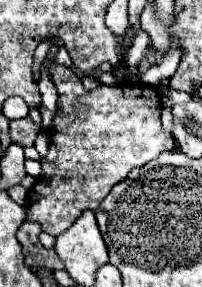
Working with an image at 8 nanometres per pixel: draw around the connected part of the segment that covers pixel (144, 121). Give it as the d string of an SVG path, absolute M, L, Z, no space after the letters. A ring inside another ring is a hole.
M51 65L49 73L59 91L59 109L53 119L55 123L51 127L53 141L49 147L49 155L45 155L41 159L43 171L37 177L35 187L29 191L25 209L27 209L29 221L39 221L45 233L57 237L79 217L81 211L85 211L85 209L95 211L99 207L99 203L105 199L105 195L111 191L111 187L117 185L119 181L125 181L131 169L157 159L163 151L171 151L175 141L161 127L159 93L155 89L147 87L145 83L127 83L125 81L115 87L99 85L97 89L87 91L87 89L83 89L81 79L63 65ZM63 133L73 133L73 135L69 135L67 141L63 141Z

